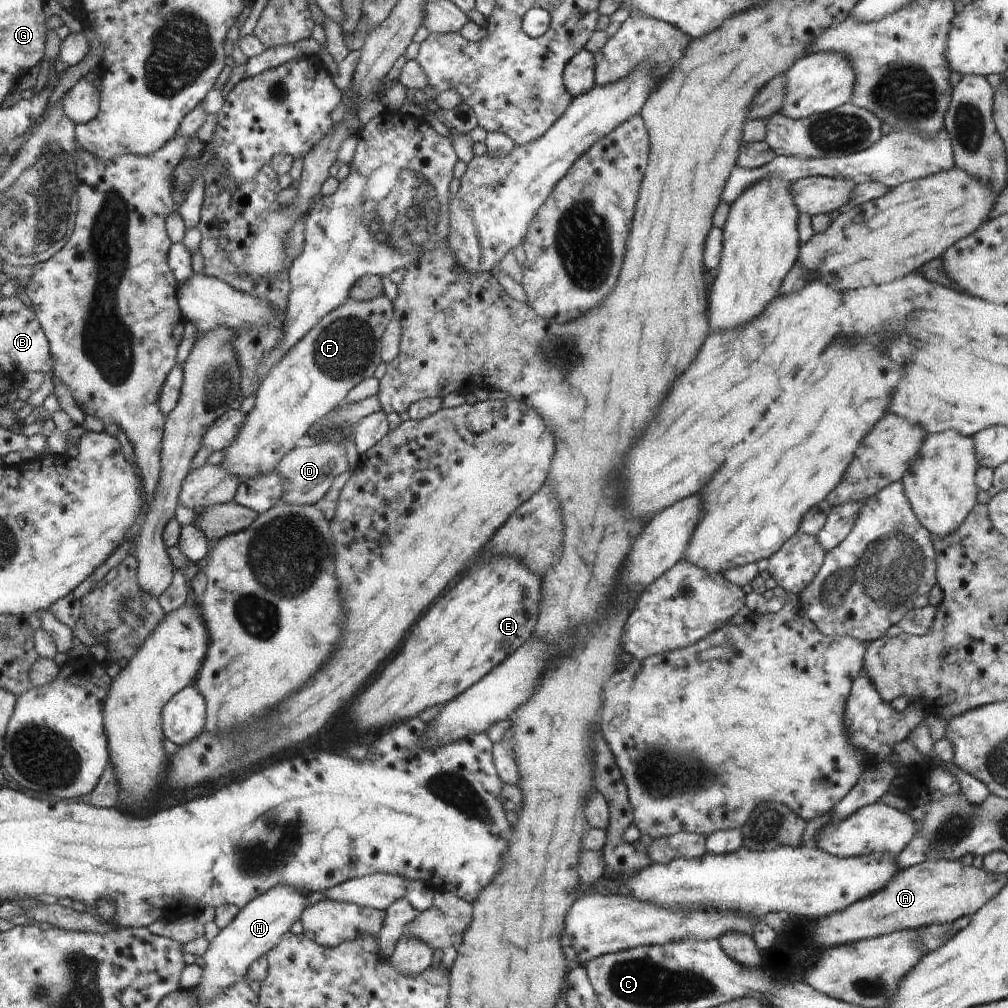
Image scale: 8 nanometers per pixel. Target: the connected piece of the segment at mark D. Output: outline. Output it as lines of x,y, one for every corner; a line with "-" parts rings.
316,441
298,445
292,452
286,453
276,466
276,470
285,480
282,500
295,505
315,505
326,496
336,476
348,471
348,466
346,449
340,443

